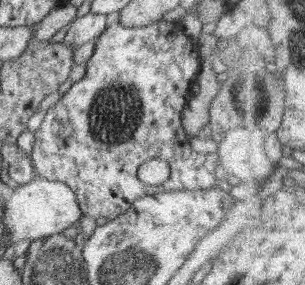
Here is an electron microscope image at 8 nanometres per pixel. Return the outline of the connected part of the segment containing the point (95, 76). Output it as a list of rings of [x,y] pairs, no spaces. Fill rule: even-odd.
[[[119,21],[114,22],[111,26],[106,27],[102,34],[99,34],[96,40],[95,50],[89,61],[86,63],[86,74],[82,80],[73,84],[73,86],[63,94],[59,101],[52,107],[48,108],[40,128],[35,132],[35,141],[33,151],[31,153],[31,162],[36,169],[39,178],[48,179],[51,181],[65,182],[74,192],[78,199],[80,210],[86,216],[92,218],[107,218],[108,220],[120,216],[125,210],[130,208],[134,200],[138,200],[146,195],[152,195],[155,192],[176,191],[176,190],[196,190],[209,189],[214,184],[219,185],[222,179],[218,175],[217,158],[218,152],[215,153],[200,153],[191,149],[189,134],[184,130],[182,124],[182,111],[187,105],[190,94],[190,84],[196,81],[200,71],[202,57],[200,42],[190,39],[184,34],[184,25],[182,21],[178,22],[153,22],[144,27],[129,27]],[[150,159],[162,159],[168,162],[171,173],[169,180],[162,182],[158,186],[150,186],[141,182],[137,177],[139,165]]]

